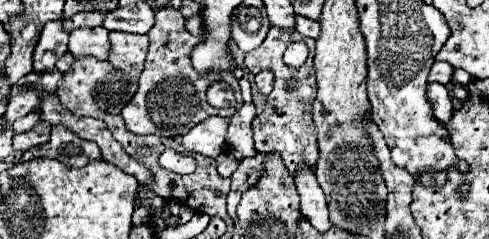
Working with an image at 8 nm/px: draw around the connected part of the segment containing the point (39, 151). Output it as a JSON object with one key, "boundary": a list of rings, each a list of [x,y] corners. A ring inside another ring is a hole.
{"boundary":[[[64,125],[52,127],[50,141],[46,145],[38,145],[38,147],[32,147],[32,149],[24,151],[22,161],[30,161],[34,157],[58,159],[60,163],[70,165],[70,167],[84,167],[90,161],[102,159],[100,149],[98,149],[96,143],[76,137]]]}

